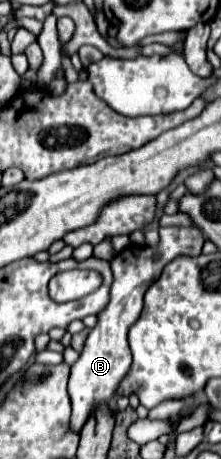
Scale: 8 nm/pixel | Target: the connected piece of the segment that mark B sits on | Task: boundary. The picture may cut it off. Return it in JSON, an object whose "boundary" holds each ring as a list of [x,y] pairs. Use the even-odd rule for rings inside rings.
{"boundary":[[[161,227],[157,247],[145,245],[145,247],[137,249],[137,245],[127,245],[121,253],[117,253],[111,259],[113,283],[109,289],[109,303],[101,313],[97,313],[97,325],[89,331],[83,351],[79,353],[79,359],[71,365],[69,399],[71,399],[71,407],[73,407],[73,415],[71,415],[73,431],[77,431],[77,433],[81,431],[81,425],[89,419],[95,405],[109,403],[115,409],[115,401],[113,401],[115,389],[131,367],[127,331],[139,319],[139,315],[143,311],[145,291],[149,289],[149,285],[153,281],[159,279],[163,267],[169,261],[173,261],[175,257],[201,255],[203,243],[205,243],[205,237],[201,237],[201,233],[191,227]]]}

